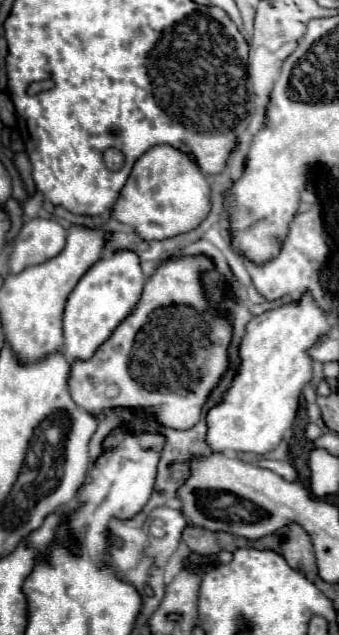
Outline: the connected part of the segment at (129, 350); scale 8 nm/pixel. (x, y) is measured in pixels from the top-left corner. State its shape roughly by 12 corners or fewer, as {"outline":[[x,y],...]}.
{"outline":[[207,255],[163,261],[73,401],[191,429],[229,369]]}

